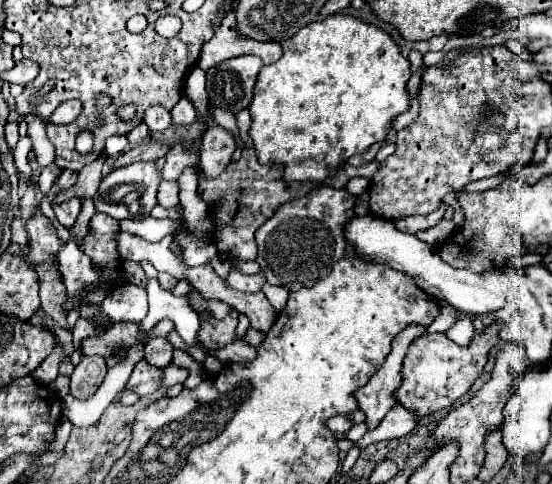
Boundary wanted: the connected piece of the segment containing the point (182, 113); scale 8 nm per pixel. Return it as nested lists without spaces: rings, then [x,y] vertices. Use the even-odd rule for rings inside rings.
[[[186,96],[180,98],[180,102],[172,108],[172,124],[174,126],[182,126],[182,124],[192,124],[196,120],[196,110],[192,108],[190,100],[186,100]]]

